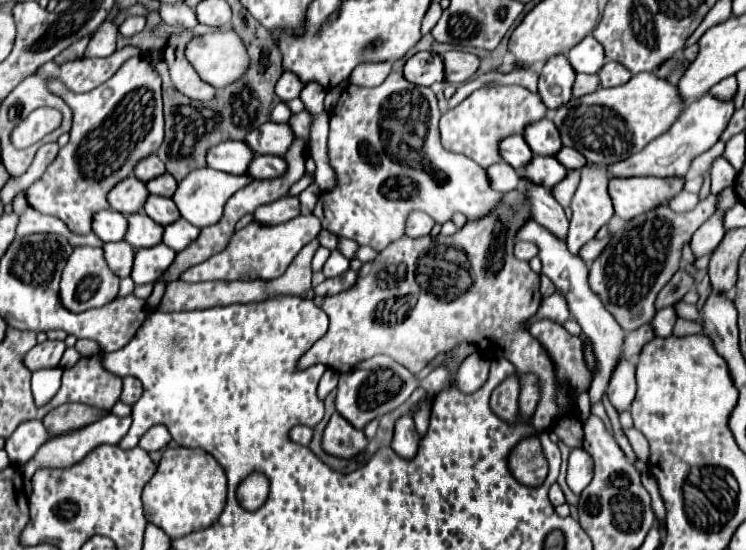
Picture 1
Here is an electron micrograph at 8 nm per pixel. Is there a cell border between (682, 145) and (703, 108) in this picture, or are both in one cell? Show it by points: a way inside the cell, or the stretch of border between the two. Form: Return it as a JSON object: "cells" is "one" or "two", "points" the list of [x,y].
{"cells":"one","points":[[698,128]]}

